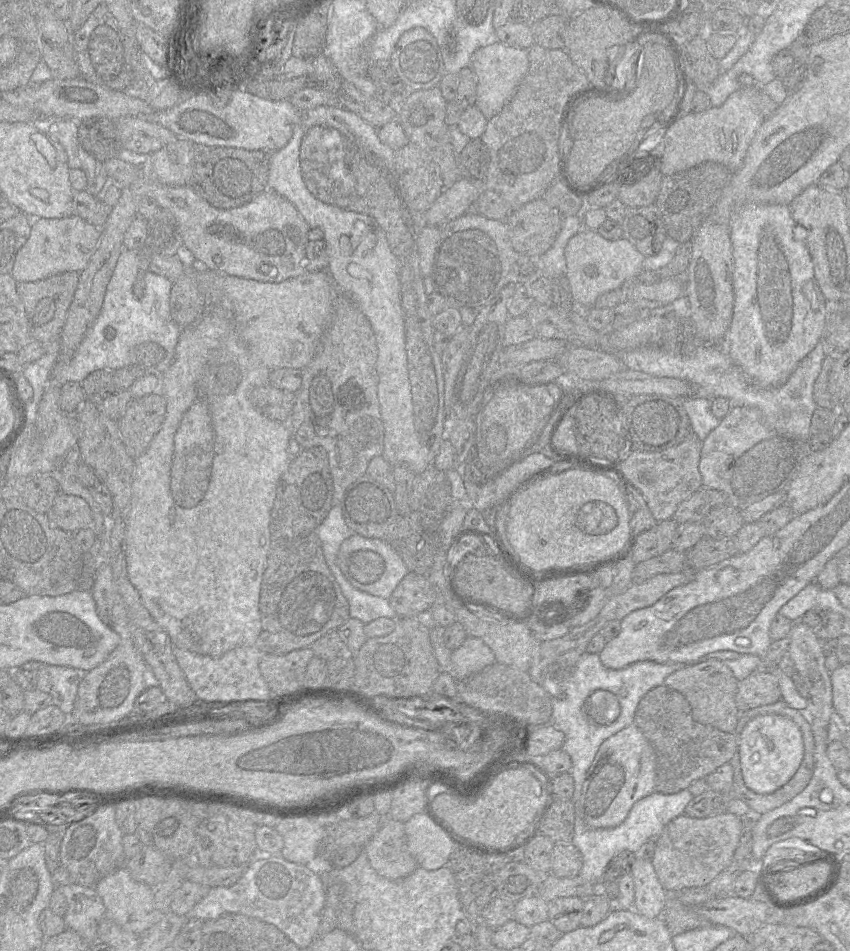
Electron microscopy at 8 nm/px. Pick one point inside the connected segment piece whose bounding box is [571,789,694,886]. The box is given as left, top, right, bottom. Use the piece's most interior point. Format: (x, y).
(647, 818)

